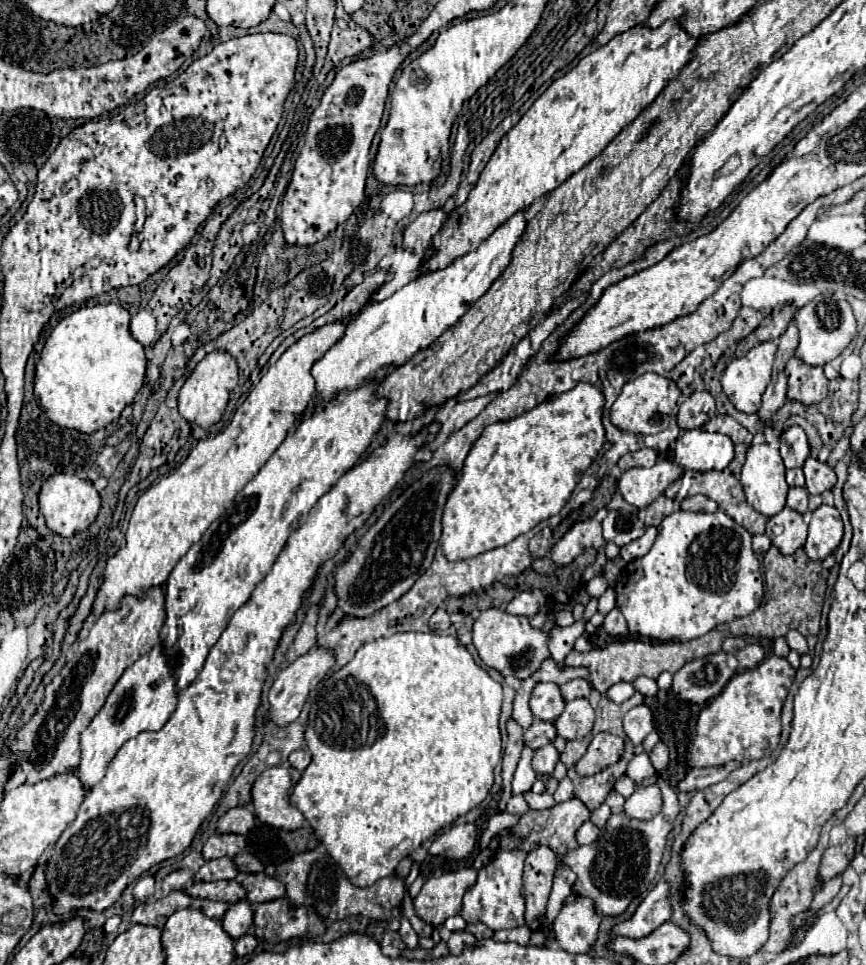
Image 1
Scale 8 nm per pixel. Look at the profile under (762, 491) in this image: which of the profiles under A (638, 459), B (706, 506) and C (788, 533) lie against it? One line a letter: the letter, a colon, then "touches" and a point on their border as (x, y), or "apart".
A: apart
B: apart
C: touches (776, 513)

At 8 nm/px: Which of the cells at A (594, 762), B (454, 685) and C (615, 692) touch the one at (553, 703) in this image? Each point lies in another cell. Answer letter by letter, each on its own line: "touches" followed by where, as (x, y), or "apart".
A: apart
B: apart
C: apart

